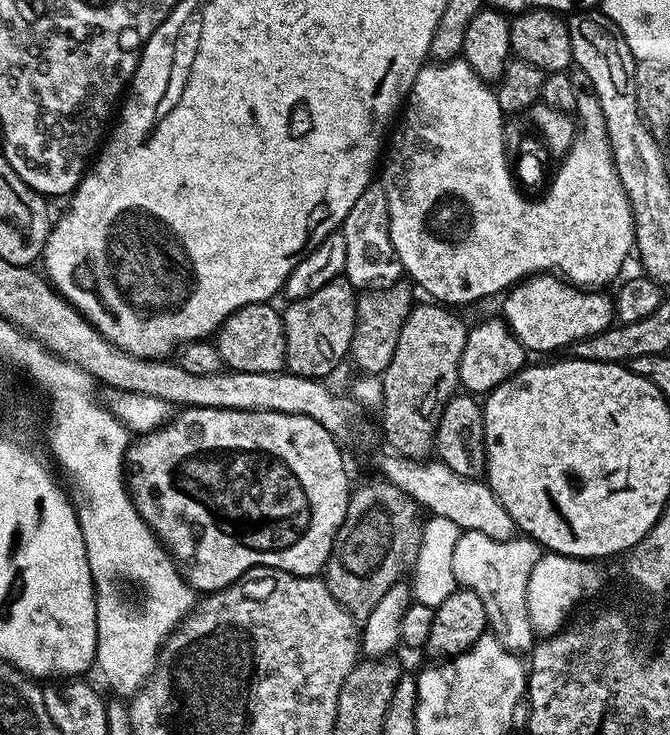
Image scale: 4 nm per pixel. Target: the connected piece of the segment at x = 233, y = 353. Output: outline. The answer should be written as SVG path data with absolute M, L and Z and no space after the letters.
M271 303L247 304L224 319L214 336L216 352L221 361L233 372L250 374L270 374L283 372L286 365L286 338L284 337L284 317L272 309Z

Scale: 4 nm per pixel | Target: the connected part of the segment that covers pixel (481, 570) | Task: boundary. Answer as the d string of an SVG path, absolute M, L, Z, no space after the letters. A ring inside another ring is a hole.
M464 530L455 537L453 546L453 578L462 588L474 590L486 606L491 635L506 650L524 654L533 647L534 629L526 606L526 590L530 574L540 560L542 549L534 540L513 538L495 540L475 530Z

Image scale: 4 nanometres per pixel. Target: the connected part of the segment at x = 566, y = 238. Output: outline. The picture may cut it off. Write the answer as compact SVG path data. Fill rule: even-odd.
M463 58L425 63L414 78L402 115L391 129L382 156L382 183L386 190L386 206L390 210L392 254L403 275L419 291L421 288L428 295L425 297L445 306L472 304L475 300L488 298L488 288L484 284L486 274L492 272L492 268L488 268L488 252L504 252L504 260L520 256L520 272L525 272L528 277L533 274L555 274L585 290L603 289L603 284L610 283L623 270L628 255L632 256L634 252L635 218L632 216L626 190L616 173L598 98L591 94L581 95L578 100L579 112L579 131L575 133L572 148L559 161L560 169L556 177L551 177L546 188L548 193L541 200L527 200L528 196L514 179L504 148L503 126L506 113L499 108L497 93L481 80L479 74ZM440 192L460 192L460 196L468 196L468 200L472 200L467 211L470 213L472 229L476 232L476 248L464 248L464 252L472 252L472 260L468 260L468 264L478 266L480 286L472 285L472 268L464 268L464 272L456 268L464 256L452 256L452 264L444 264L444 244L436 243L436 240L430 240L424 235L424 208L428 208L428 204L432 204Z

